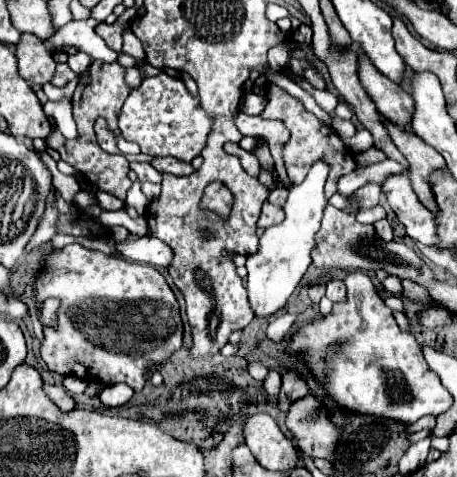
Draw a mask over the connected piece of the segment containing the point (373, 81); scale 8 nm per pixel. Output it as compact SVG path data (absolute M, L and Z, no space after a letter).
M359 52L359 80L385 118L411 130L407 126L411 116L411 96L399 84L381 74L363 52Z

